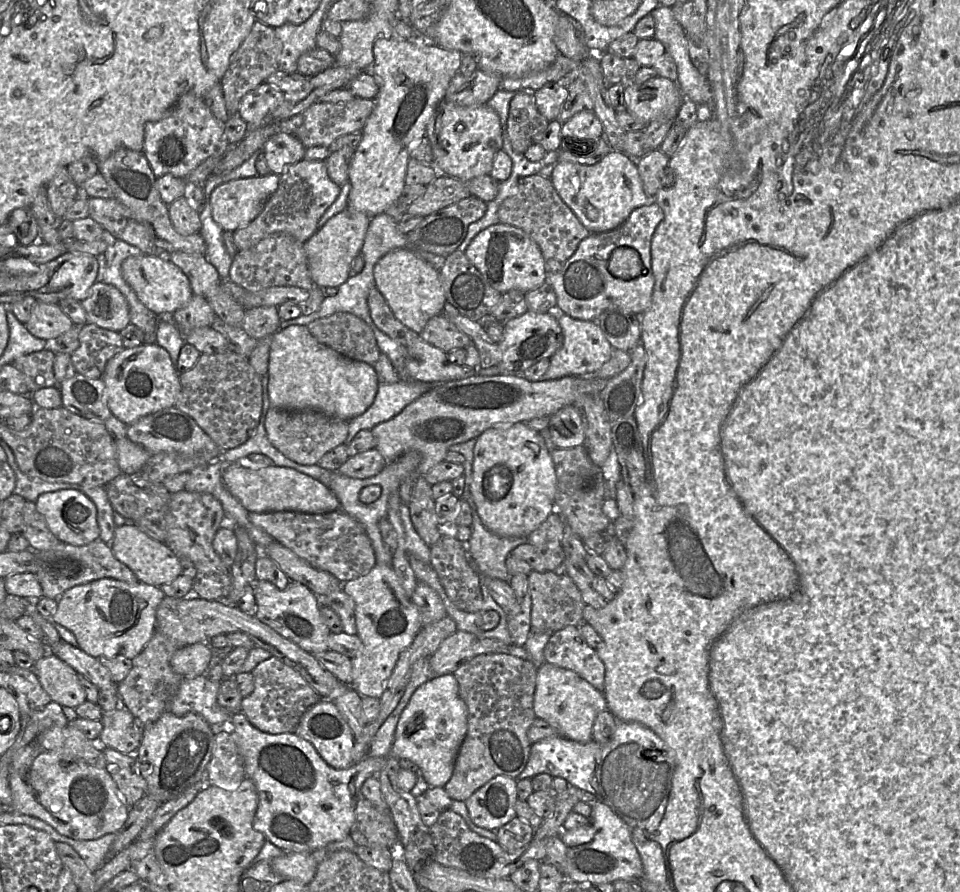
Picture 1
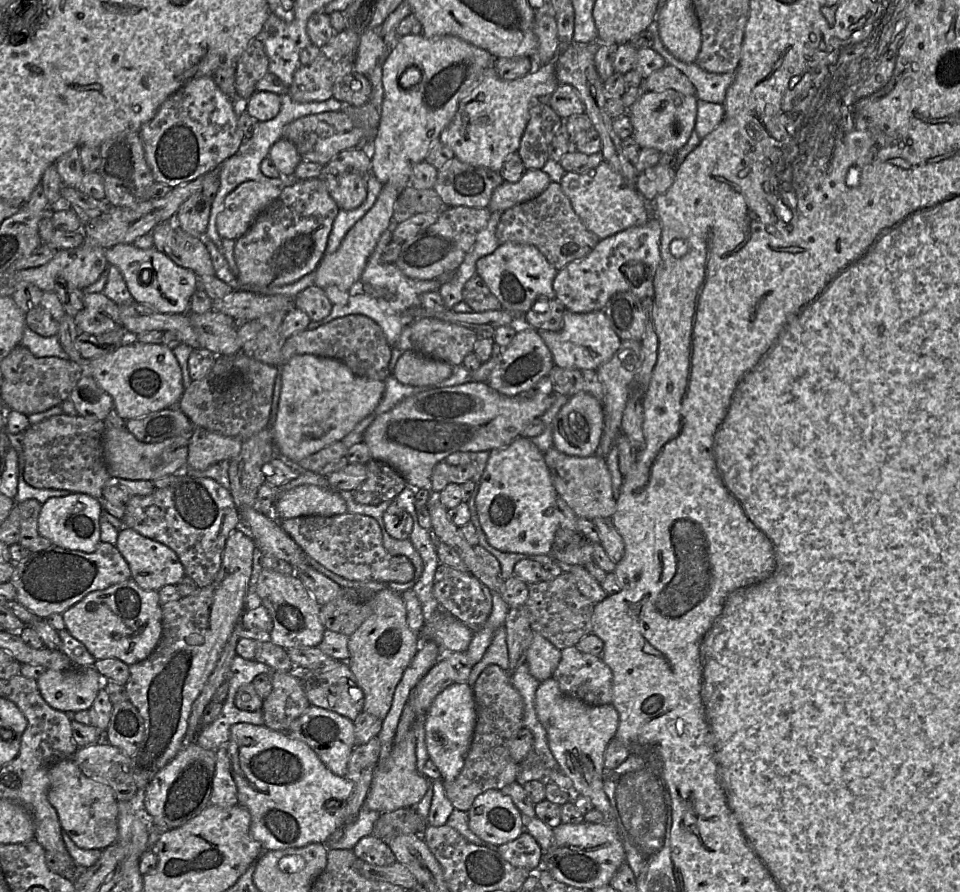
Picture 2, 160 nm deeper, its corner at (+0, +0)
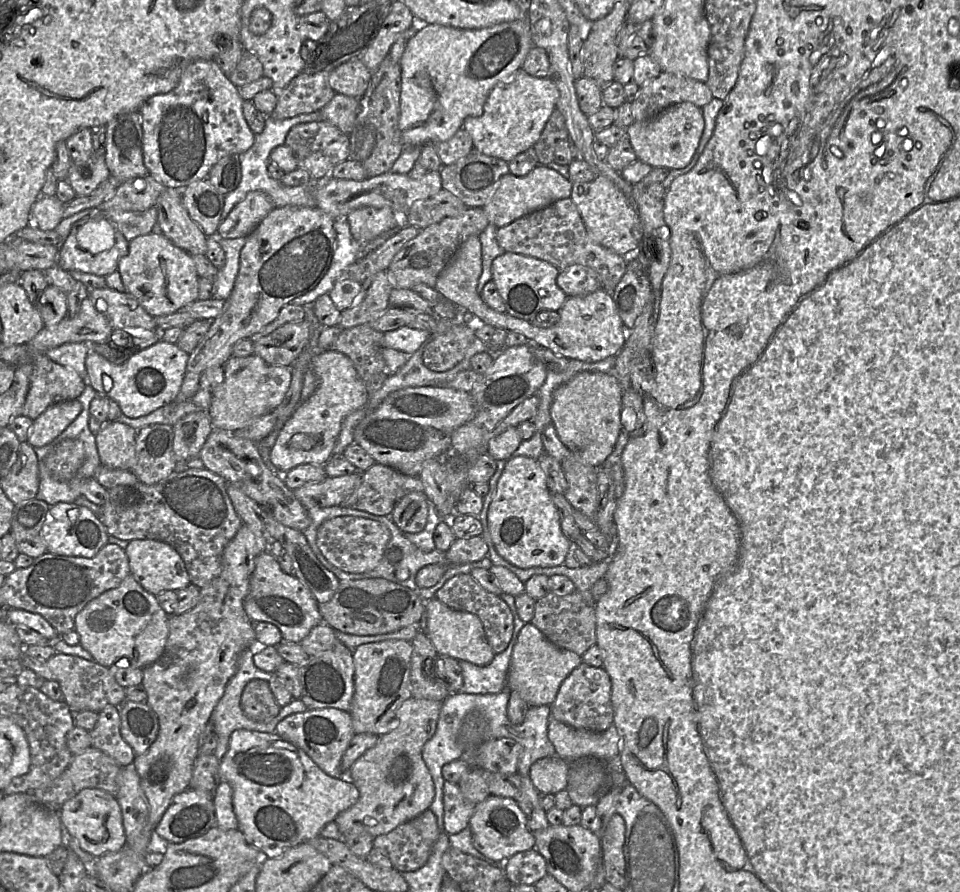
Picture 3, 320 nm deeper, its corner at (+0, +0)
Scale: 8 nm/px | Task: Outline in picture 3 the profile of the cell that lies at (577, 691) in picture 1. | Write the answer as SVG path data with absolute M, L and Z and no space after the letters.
M550 714L548 738L556 755L569 763L587 757L604 761L620 759L620 735L615 724L603 732L590 732L573 728Z

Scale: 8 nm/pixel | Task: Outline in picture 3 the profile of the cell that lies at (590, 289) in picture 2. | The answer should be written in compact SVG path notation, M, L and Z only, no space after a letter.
M579 264L570 265L560 270L556 282L567 296L584 295L602 288L595 271Z

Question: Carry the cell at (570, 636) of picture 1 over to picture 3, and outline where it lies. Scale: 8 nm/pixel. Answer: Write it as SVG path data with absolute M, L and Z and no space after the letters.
M582 662L563 681L554 703L550 706L555 719L573 728L590 732L607 730L614 724L610 675L603 666L595 667Z

